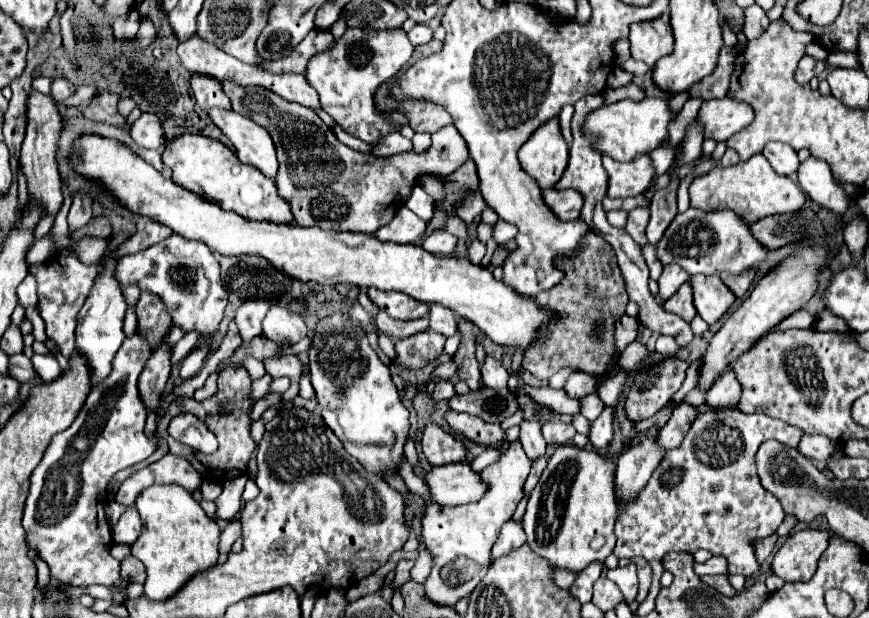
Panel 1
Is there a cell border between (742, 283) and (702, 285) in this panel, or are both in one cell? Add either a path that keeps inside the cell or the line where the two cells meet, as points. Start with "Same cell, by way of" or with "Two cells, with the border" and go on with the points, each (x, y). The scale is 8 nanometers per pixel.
Two cells, with the border (719, 275), (721, 277), (721, 280), (725, 283), (725, 286), (727, 286), (727, 288), (729, 288), (729, 290), (733, 292), (736, 298)

